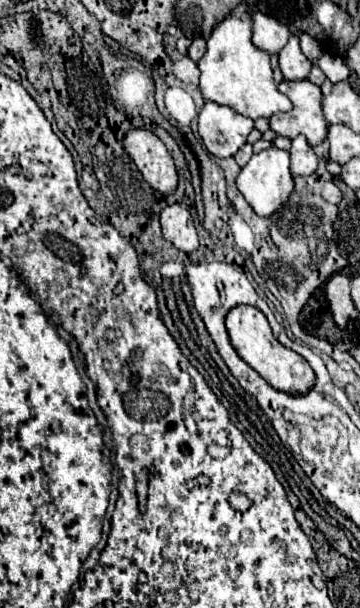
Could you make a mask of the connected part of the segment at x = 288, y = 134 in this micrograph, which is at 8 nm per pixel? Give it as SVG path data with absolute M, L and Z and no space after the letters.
M284 80L278 90L286 94L294 108L286 114L276 114L270 118L270 128L284 138L296 138L298 134L304 134L310 146L318 146L328 136L328 124L322 116L322 92L316 84L310 80L300 82L288 82Z

